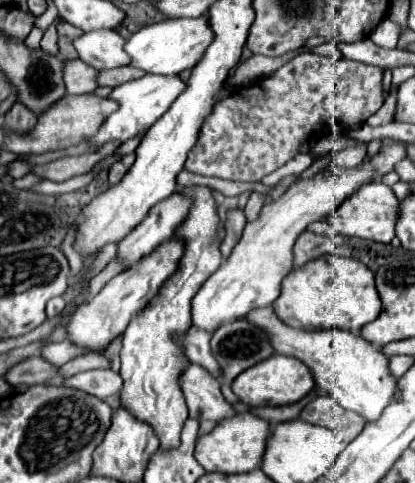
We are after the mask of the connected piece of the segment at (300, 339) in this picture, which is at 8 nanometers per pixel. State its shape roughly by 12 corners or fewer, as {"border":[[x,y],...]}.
{"border":[[272,306],[238,320],[310,368],[342,408],[376,420],[398,378],[348,330],[290,328]]}

